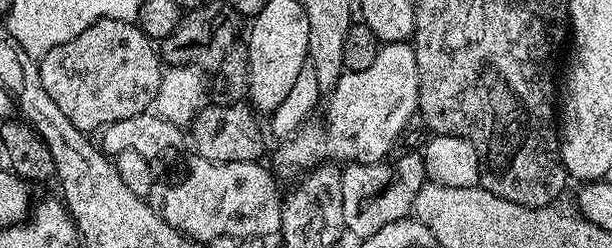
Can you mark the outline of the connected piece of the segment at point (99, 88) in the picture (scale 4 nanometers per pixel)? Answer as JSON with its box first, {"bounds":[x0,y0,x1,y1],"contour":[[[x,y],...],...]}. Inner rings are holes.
{"bounds":[39,17,163,135],"contour":[[[101,17],[91,23],[83,35],[75,35],[75,39],[47,51],[39,64],[47,95],[55,99],[59,111],[63,111],[63,115],[67,115],[67,119],[71,119],[71,123],[75,123],[75,127],[79,127],[86,135],[92,134],[92,129],[101,131],[107,125],[119,123],[119,119],[131,119],[146,112],[150,108],[149,104],[161,93],[163,61],[158,46],[153,38],[141,30],[140,25],[132,21]]]}

